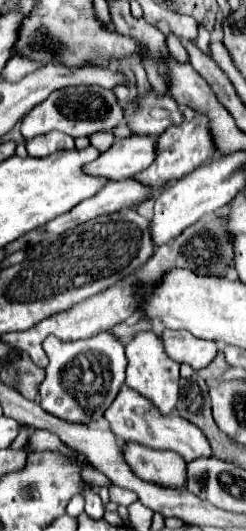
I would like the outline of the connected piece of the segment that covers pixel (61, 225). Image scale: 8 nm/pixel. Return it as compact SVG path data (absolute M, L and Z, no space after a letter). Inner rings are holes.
M132 179L122 181L108 181L94 197L88 197L86 201L78 203L68 213L52 219L46 225L48 233L64 233L68 229L74 229L80 223L86 223L98 215L114 213L120 209L128 209L132 205L140 205L148 199L148 189Z

